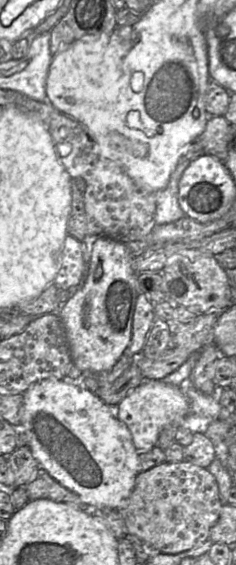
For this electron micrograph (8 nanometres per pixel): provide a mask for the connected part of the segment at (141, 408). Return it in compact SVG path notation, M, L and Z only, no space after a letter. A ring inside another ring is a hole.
M144 380L116 407L116 417L129 429L138 452L148 452L155 447L159 434L166 425L182 427L182 420L191 412L182 386L163 380Z

